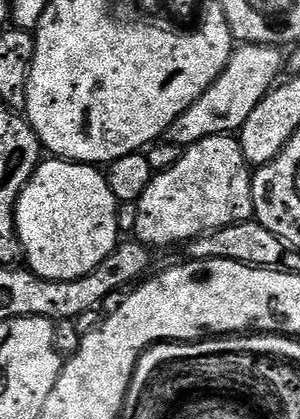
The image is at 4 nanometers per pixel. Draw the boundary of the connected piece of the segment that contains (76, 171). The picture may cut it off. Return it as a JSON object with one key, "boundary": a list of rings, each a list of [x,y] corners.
{"boundary":[[[59,158],[45,159],[16,199],[16,225],[24,247],[27,271],[47,280],[77,280],[90,274],[121,243],[116,211],[116,199],[110,194],[110,186],[99,167]]]}

